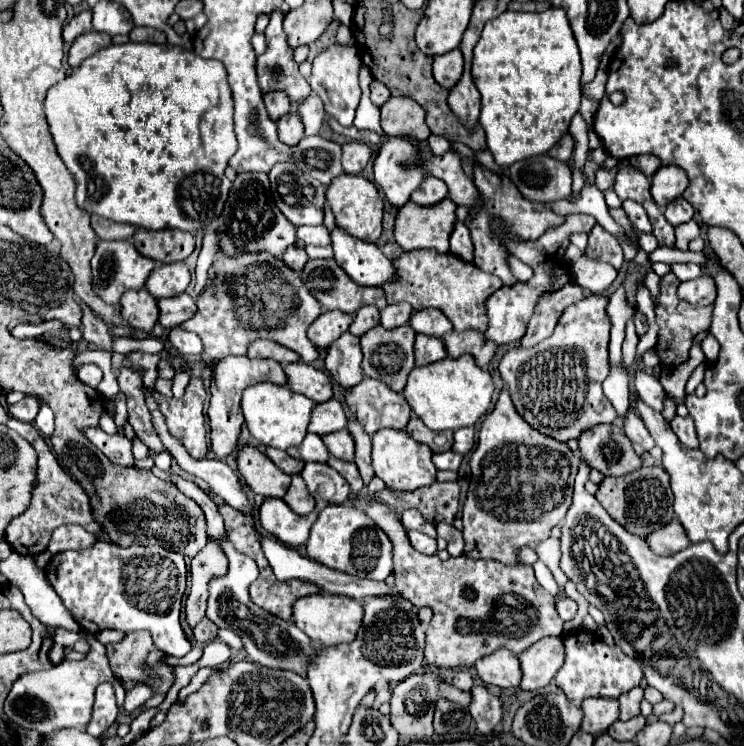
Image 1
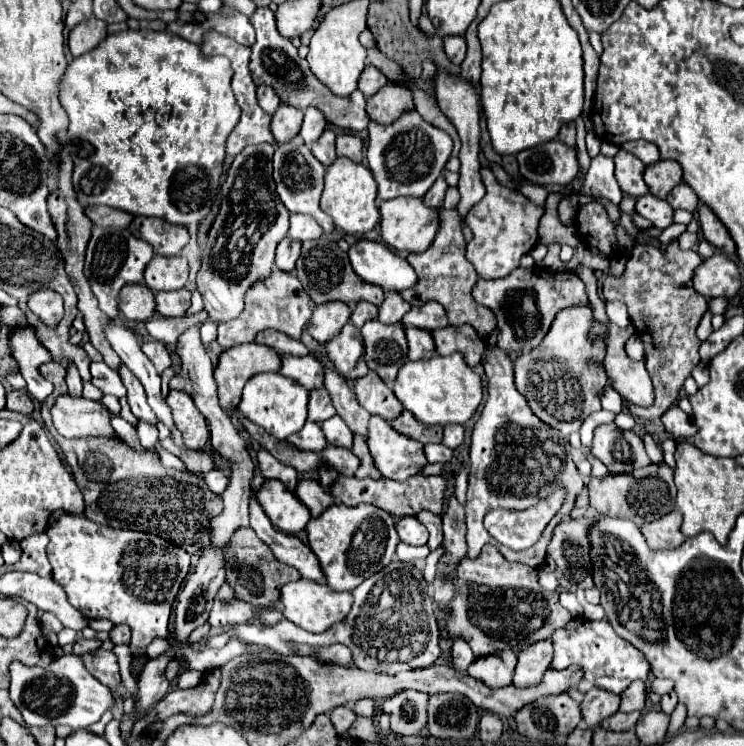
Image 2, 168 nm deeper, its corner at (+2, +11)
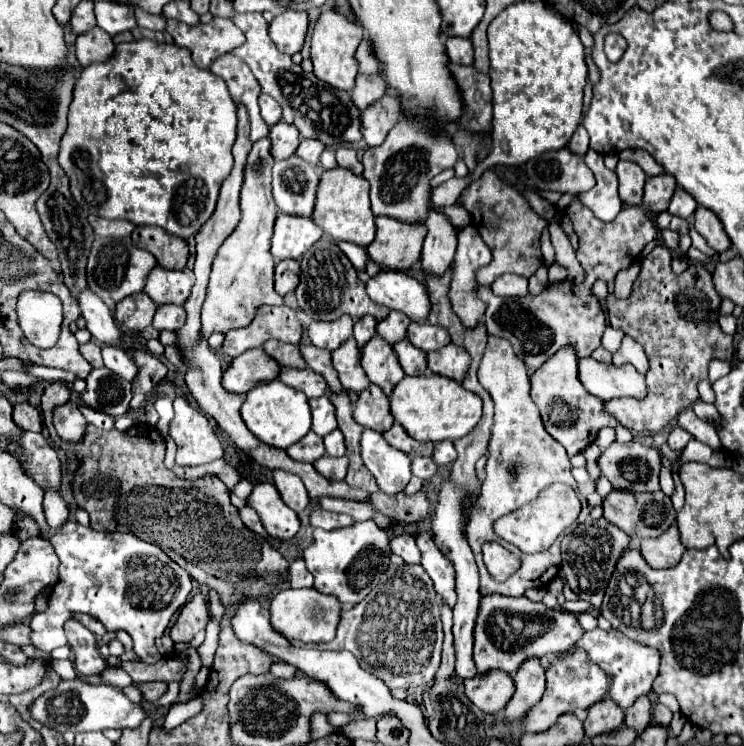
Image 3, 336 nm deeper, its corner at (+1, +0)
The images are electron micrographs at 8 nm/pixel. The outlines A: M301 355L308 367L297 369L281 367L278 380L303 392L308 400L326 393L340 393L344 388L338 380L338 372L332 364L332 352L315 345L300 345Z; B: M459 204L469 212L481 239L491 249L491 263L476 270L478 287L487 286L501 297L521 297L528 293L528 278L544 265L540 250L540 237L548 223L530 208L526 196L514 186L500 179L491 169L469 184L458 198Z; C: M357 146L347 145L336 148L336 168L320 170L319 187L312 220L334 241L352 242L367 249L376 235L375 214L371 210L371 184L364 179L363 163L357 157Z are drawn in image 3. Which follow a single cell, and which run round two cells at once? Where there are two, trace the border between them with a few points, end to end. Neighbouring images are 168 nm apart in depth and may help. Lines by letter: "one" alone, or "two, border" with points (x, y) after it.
A: two, border (308, 367), (322, 377), (329, 391)
B: two, border (527, 278), (518, 273), (503, 273), (490, 286)
C: two, border (337, 165), (349, 169), (361, 175)

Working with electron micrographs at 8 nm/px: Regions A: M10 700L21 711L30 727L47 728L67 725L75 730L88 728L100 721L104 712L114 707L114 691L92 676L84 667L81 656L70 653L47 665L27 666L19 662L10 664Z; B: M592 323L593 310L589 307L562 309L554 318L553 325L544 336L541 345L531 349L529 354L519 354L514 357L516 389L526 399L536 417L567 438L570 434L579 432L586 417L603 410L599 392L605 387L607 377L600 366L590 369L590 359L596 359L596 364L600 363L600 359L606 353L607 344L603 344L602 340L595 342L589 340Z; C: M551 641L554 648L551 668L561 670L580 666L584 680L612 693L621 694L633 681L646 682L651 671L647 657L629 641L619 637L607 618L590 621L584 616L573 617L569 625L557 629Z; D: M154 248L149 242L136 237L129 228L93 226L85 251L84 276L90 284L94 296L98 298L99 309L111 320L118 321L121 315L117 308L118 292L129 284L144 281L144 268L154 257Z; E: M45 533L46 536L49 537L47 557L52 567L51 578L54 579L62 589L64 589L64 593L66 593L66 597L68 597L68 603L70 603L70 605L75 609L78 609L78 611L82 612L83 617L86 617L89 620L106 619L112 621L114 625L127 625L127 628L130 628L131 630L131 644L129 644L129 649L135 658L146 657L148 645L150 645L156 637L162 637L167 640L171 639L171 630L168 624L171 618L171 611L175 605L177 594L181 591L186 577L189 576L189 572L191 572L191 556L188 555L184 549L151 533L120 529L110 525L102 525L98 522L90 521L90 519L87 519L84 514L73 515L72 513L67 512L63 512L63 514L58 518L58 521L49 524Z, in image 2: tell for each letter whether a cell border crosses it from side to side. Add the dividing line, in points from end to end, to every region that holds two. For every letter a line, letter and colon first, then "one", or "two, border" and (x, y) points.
A: one
B: one
C: one
D: one
E: one

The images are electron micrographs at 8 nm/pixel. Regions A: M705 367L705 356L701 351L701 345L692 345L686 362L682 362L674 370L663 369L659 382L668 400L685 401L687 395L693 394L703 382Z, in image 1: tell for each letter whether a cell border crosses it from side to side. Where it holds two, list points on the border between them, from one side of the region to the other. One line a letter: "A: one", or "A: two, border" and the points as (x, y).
A: two, border (704, 363), (700, 363), (686, 380), (684, 389), (687, 394)

